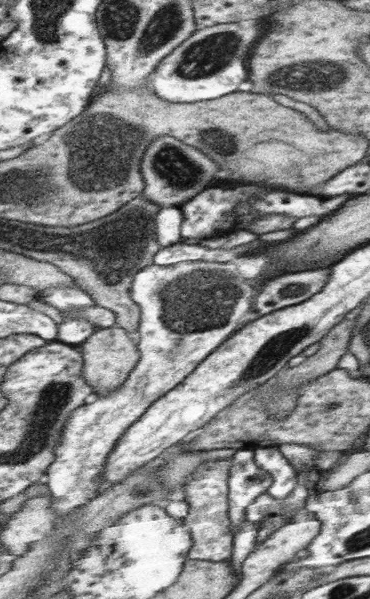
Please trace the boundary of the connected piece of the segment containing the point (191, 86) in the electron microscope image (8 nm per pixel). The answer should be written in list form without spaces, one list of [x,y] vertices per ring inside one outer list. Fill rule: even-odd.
[[[259,20],[253,21],[253,27],[241,27],[239,22],[217,24],[205,29],[195,31],[189,40],[185,40],[180,47],[174,49],[149,79],[149,87],[155,95],[171,103],[193,103],[193,101],[207,101],[207,99],[217,99],[221,95],[237,91],[239,83],[247,79],[247,57],[251,51],[251,45],[257,41],[261,35],[263,27],[259,27]]]

